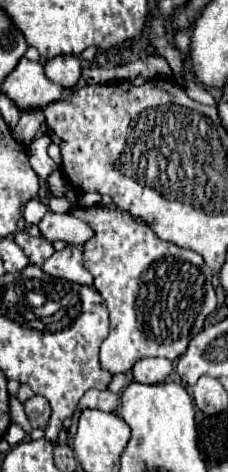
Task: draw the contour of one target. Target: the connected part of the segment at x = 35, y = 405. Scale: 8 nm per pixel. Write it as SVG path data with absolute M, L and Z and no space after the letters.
M33 396L23 406L25 406L25 414L27 414L33 428L45 428L47 426L47 420L51 416L51 408L43 396Z

